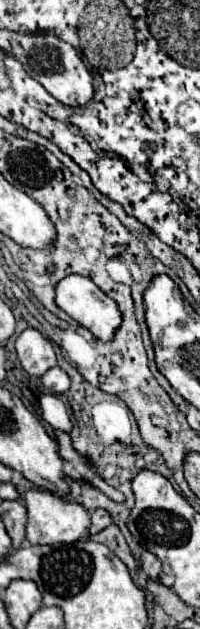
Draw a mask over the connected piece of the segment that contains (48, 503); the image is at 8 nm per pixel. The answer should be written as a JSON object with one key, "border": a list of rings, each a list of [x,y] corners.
{"border":[[[31,489],[25,493],[25,507],[27,507],[27,533],[33,535],[41,545],[55,545],[55,543],[75,543],[89,535],[89,513],[83,505],[69,503],[51,491],[45,489]]]}

